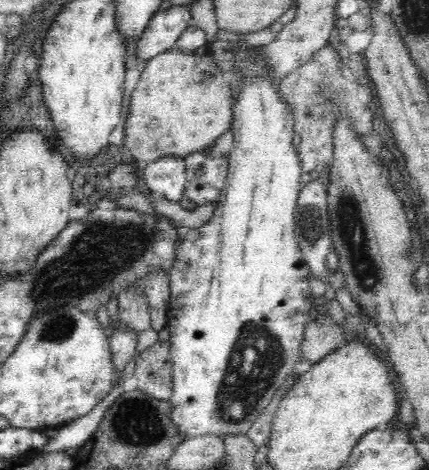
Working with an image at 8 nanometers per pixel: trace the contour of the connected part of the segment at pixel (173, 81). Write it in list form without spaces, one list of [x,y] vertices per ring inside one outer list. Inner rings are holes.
[[[173,48],[145,61],[145,68],[131,95],[123,143],[131,151],[132,159],[144,164],[156,162],[168,155],[184,158],[194,151],[208,149],[218,137],[230,130],[232,114],[233,90],[230,78],[213,55],[189,55]]]

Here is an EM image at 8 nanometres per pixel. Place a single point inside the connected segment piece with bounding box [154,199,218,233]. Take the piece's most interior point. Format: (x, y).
(181, 220)

